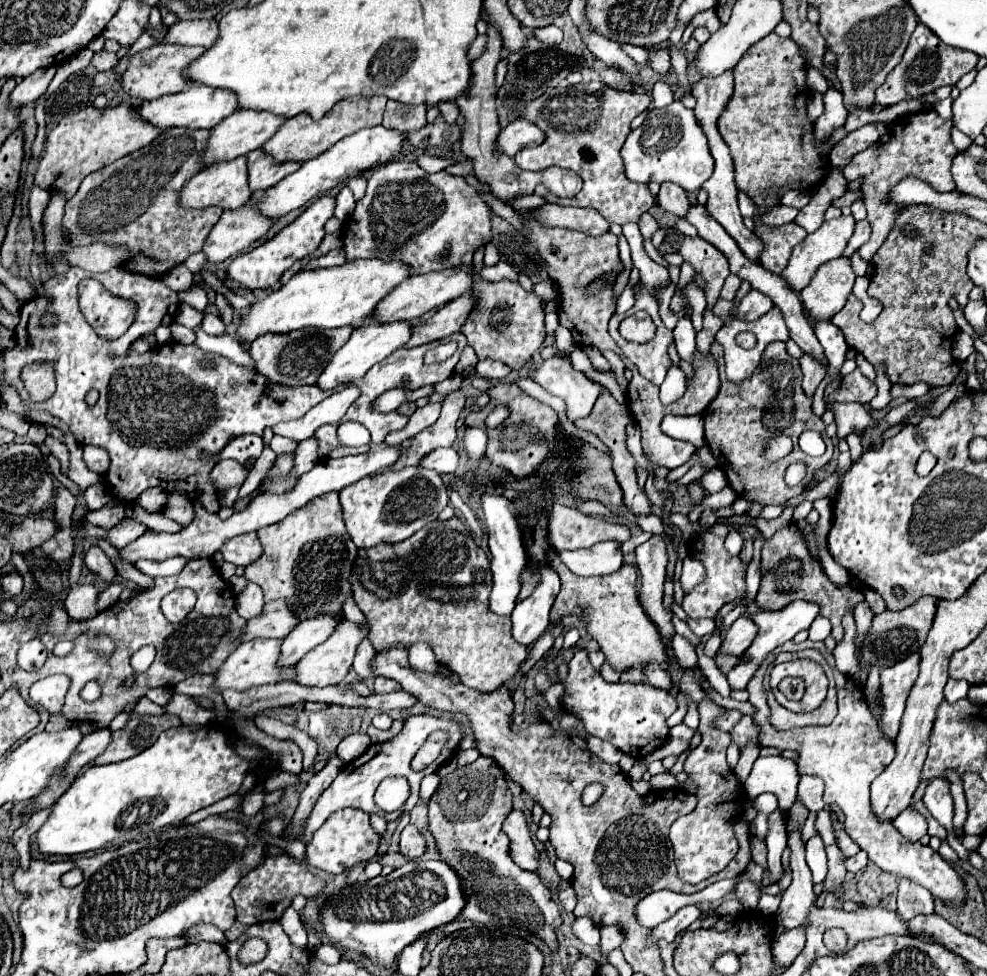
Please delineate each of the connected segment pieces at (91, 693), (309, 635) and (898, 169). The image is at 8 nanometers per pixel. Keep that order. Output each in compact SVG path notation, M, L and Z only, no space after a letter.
M87 683L81 690L81 697L83 700L93 702L100 698L102 688L98 683Z
M318 614L318 618L308 618L306 622L300 622L284 638L280 666L290 666L300 662L312 648L330 638L330 634L336 630L340 622L342 618L338 614Z
M936 110L910 114L902 120L892 122L892 126L890 126L892 138L888 142L884 142L884 144L876 142L876 144L868 146L866 150L858 152L844 166L842 172L848 182L862 180L860 188L862 188L864 202L868 208L868 222L872 226L870 240L858 250L866 262L870 262L874 252L882 246L882 242L894 228L894 218L898 218L898 214L904 208L908 208L908 206L894 206L894 202L886 202L886 194L890 194L890 190L902 178L922 178L922 182L930 182L930 186L934 186L934 190L956 190L952 174L950 174L950 166L952 166L952 158L958 154L958 150L954 148L954 144L950 140L950 128L952 128L952 120L940 118Z

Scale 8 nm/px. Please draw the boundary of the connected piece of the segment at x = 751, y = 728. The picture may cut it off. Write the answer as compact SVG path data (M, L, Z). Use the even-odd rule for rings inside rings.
M744 716L732 730L730 730L730 736L732 736L732 742L742 748L746 746L748 742L758 742L758 726L754 724L754 720L750 716Z

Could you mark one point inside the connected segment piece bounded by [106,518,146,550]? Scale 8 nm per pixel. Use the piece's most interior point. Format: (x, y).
(128, 530)

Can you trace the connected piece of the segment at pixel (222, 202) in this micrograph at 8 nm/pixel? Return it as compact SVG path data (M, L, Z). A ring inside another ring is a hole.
M246 156L222 160L190 178L182 190L180 204L186 208L220 206L238 208L250 198L246 186Z

